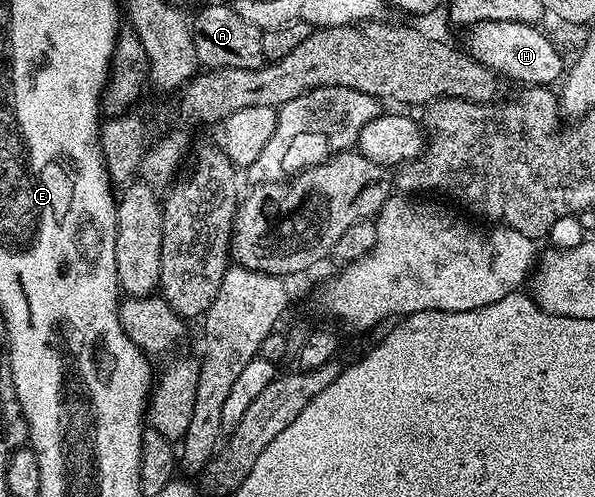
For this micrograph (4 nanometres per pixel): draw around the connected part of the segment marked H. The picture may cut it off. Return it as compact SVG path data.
M477 22L468 30L468 53L481 66L497 72L503 79L511 78L514 82L522 82L518 84L523 87L553 87L564 74L562 54L550 43L549 36L538 29L542 28L529 22Z

